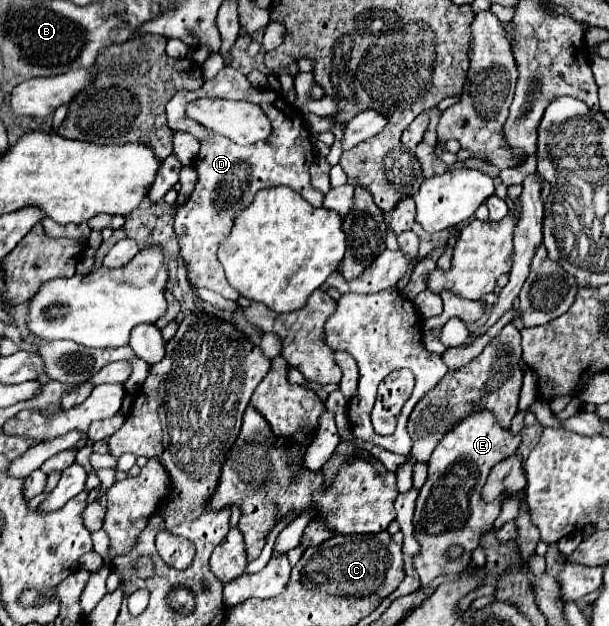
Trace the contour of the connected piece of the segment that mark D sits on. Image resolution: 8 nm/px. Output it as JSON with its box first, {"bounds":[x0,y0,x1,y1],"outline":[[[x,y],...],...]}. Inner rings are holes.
{"bounds":[166,67,324,301],"outline":[[[224,67],[212,81],[206,81],[198,91],[178,91],[166,105],[168,127],[174,131],[188,131],[200,141],[200,153],[194,161],[194,169],[198,173],[198,183],[192,197],[176,209],[174,215],[174,233],[180,245],[180,255],[188,267],[188,277],[192,285],[206,287],[210,291],[220,293],[226,299],[238,301],[238,291],[234,291],[226,277],[224,267],[220,265],[216,253],[234,227],[234,219],[240,211],[250,207],[254,195],[260,189],[284,185],[292,191],[300,193],[312,207],[322,207],[324,195],[310,185],[310,165],[314,161],[314,145],[310,131],[304,125],[304,117],[290,105],[278,91],[260,89],[248,83],[248,79],[232,67]],[[208,97],[213,99],[244,100],[256,103],[272,121],[272,133],[268,139],[258,141],[254,145],[236,145],[234,141],[216,135],[214,131],[198,125],[196,121],[186,117],[186,105],[193,100]]]}

